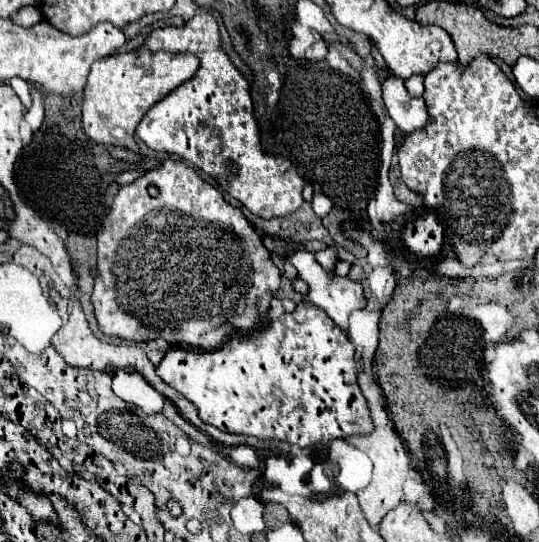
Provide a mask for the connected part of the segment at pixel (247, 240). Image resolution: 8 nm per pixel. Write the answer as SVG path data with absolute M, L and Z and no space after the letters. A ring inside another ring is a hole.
M170 158L118 190L96 238L98 268L92 290L96 320L104 334L130 342L164 338L168 344L192 344L204 350L218 348L232 334L256 330L280 288L280 272L244 214L226 204L222 194L190 166ZM150 184L160 188L156 198L146 190Z

